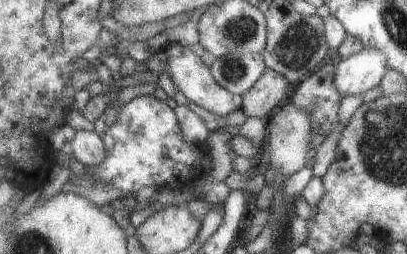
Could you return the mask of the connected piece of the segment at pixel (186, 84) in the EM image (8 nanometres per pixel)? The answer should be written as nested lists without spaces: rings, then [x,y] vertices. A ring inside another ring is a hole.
[[[169,42],[164,46],[162,52],[167,57],[167,74],[174,87],[185,96],[188,101],[196,103],[201,108],[225,118],[237,110],[242,110],[244,97],[235,96],[219,86],[219,82],[213,78],[211,66],[207,66],[203,60],[189,47],[181,46],[178,42]]]

